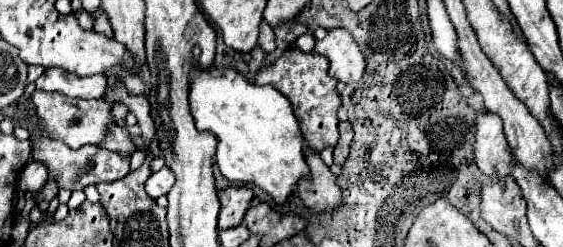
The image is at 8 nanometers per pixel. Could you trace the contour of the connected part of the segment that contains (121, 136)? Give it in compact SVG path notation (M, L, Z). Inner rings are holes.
M115 126L115 128L107 134L105 142L101 142L99 146L109 148L109 150L115 150L115 152L119 152L121 156L129 156L129 154L135 152L135 150L133 150L135 144L133 144L133 140L131 140L131 136L129 136L129 132L127 132L125 126Z

